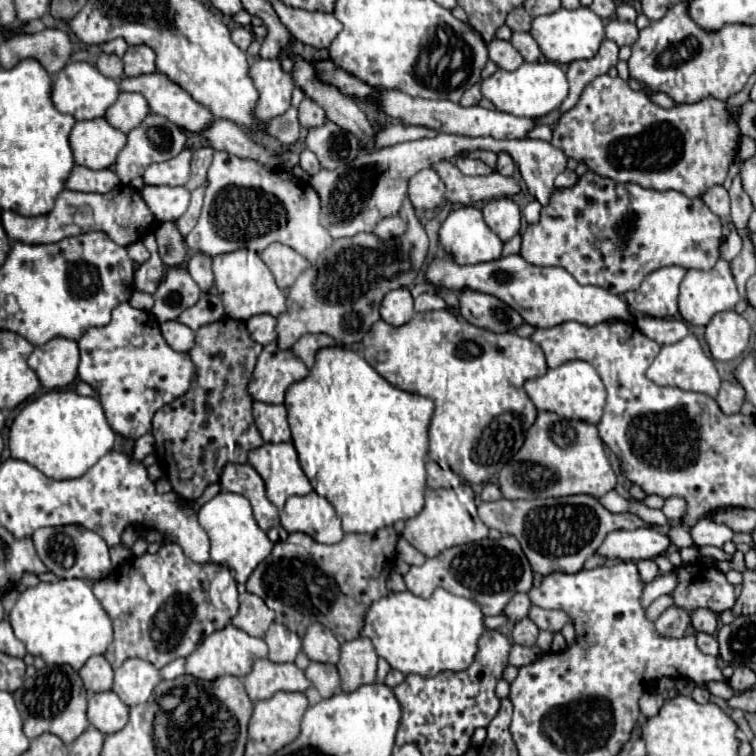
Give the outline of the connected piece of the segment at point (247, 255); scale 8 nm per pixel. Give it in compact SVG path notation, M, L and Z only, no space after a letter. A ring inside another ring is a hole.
M241 248L231 254L215 256L213 258L213 274L215 274L215 286L217 286L217 292L223 300L225 312L231 318L245 322L257 314L279 316L281 312L285 312L285 290L277 288L273 274L269 272L265 262L255 252Z

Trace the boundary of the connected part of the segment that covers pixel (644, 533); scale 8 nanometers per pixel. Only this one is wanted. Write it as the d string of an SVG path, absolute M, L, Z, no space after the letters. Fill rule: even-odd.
M637 528L637 530L615 530L611 532L599 548L609 560L645 560L657 558L671 550L671 540L667 534L661 534L655 528Z

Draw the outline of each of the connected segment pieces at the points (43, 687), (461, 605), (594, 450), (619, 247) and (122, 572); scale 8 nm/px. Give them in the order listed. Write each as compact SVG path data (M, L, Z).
M67 664L45 666L43 670L37 670L33 678L27 678L23 686L17 692L13 692L13 698L23 718L23 732L27 738L37 738L45 732L51 732L65 740L65 744L71 744L89 726L89 720L85 716L87 710L85 686L79 674Z
M437 588L427 600L407 590L373 602L365 614L361 636L373 640L377 654L385 658L393 670L431 678L439 672L461 672L469 668L479 650L477 642L485 630L487 626L477 602Z
M539 412L535 424L527 432L525 444L499 472L501 492L509 500L557 498L571 494L589 494L601 498L613 490L615 484L617 476L607 460L597 426L581 420L567 420L555 412Z
M587 170L583 176L579 176L577 184L555 190L549 206L541 210L541 220L529 226L523 234L521 256L535 266L561 266L579 284L593 284L619 296L623 292L637 290L641 280L657 268L713 268L713 264L719 260L721 242L721 220L701 198L687 198L673 190L655 192L641 188L639 184L619 184Z
M163 544L157 554L143 554L125 562L123 566L115 568L107 578L95 582L93 592L105 612L109 612L109 618L113 622L115 638L105 652L105 658L113 668L119 668L127 658L137 656L149 660L157 668L163 668L177 658L185 658L197 648L203 636L225 628L239 610L237 584L229 568L217 566L213 562L195 564L183 554L177 544Z

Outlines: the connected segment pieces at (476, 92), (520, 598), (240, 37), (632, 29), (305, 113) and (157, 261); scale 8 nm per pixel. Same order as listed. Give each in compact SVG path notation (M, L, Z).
M473 84L473 86L469 86L469 88L465 90L465 94L461 96L459 104L461 104L461 106L475 106L479 100L481 100L481 90L479 90L479 84Z
M517 594L511 598L511 602L507 604L507 610L505 614L509 616L511 622L517 622L521 618L525 618L529 614L529 608L531 608L531 600L527 594Z
M237 26L237 28L231 32L231 36L233 36L233 42L235 42L241 50L247 50L247 46L249 46L251 40L253 40L251 30L249 30L249 28L243 28L243 26Z
M617 18L607 22L605 32L607 32L607 38L613 40L617 46L625 46L625 44L631 46L639 36L639 30L633 22L623 22L623 20L617 20Z
M303 98L299 104L299 122L305 128L321 126L325 122L325 112L319 104L315 104L311 98Z
M151 254L151 258L135 270L135 288L141 292L147 292L147 294L153 294L161 282L161 278L163 278L161 258L159 258L159 254Z

